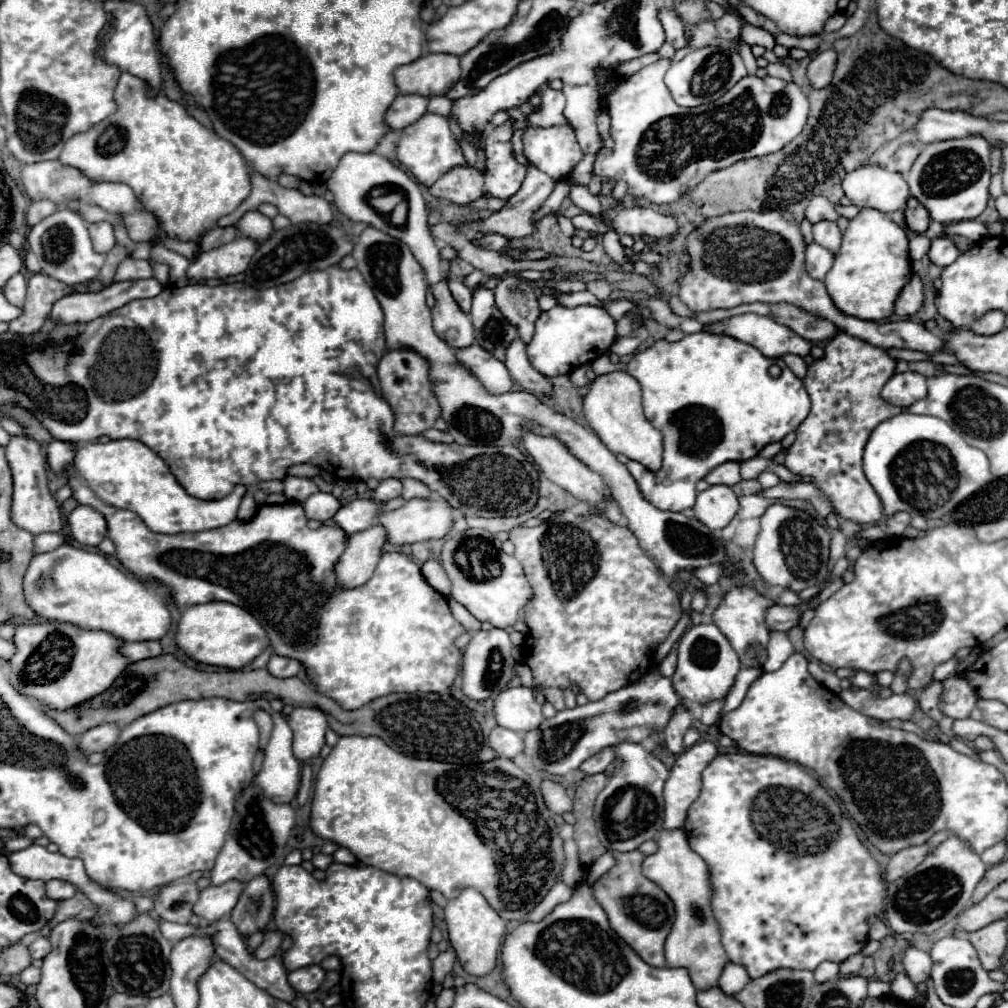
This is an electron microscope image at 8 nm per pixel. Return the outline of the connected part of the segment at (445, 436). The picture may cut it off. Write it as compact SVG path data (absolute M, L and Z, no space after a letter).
M437 428L425 430L423 436L429 438L429 440L433 440L433 442L453 442L453 436L449 432L443 432L443 430L437 430Z

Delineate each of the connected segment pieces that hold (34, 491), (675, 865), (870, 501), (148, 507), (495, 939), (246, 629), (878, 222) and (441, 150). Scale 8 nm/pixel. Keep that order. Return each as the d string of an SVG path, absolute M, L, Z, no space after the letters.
M27 436L11 438L7 446L7 460L13 472L13 506L11 506L11 520L31 532L31 534L43 534L43 532L59 532L63 528L63 516L57 500L51 496L47 486L47 470L45 470L45 456L43 456L41 444Z
M661 828L655 842L657 842L657 852L645 856L641 868L651 882L655 882L661 890L665 890L665 894L671 898L675 906L675 922L665 942L667 966L685 968L697 990L715 988L729 958L725 956L725 950L721 946L719 924L711 908L713 886L711 886L709 868L705 860L691 850L687 834L681 828L675 830Z
M839 332L825 348L825 356L815 360L803 378L811 398L811 412L799 424L797 438L787 450L785 466L799 474L811 476L813 484L829 496L839 516L857 524L877 524L883 518L879 496L863 474L863 448L877 424L901 412L899 406L887 404L879 396L883 384L895 374L895 360L883 348Z
M109 440L105 444L91 442L75 452L73 464L79 476L87 480L89 488L105 504L137 512L151 530L161 534L199 532L233 522L237 518L239 502L247 490L245 486L235 486L235 490L221 500L193 498L179 486L159 454L139 440Z
M465 888L455 900L449 900L445 906L445 922L449 928L449 942L457 952L459 962L463 968L473 976L485 976L495 968L507 922L487 904L483 894L475 888Z
M207 602L189 606L181 614L177 626L177 644L197 662L241 670L269 646L269 636L259 620L247 610L229 602Z
M865 208L857 218L849 220L841 250L823 280L833 304L847 316L873 322L887 320L893 314L895 298L913 274L907 242L905 230L879 210Z
M427 112L415 124L403 128L403 132L399 136L399 142L397 142L397 158L415 176L415 180L425 184L427 188L433 186L449 170L465 164L459 142L449 128L449 120L445 116L431 114L431 112Z

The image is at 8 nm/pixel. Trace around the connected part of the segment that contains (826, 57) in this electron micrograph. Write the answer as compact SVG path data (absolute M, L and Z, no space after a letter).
M825 48L817 54L813 54L809 66L807 66L807 78L813 88L823 88L831 82L835 72L835 50Z

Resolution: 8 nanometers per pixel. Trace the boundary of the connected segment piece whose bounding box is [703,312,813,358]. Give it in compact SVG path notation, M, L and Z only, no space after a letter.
M751 312L749 314L741 314L741 316L733 316L733 318L725 318L725 320L719 320L719 322L713 322L713 324L705 324L703 332L727 334L727 336L731 336L735 340L741 340L745 344L755 346L767 358L781 358L785 354L797 354L797 356L805 358L811 352L811 346L813 346L809 340L801 338L791 328L787 328L783 324L777 324L769 316L759 316L759 314L751 314Z

